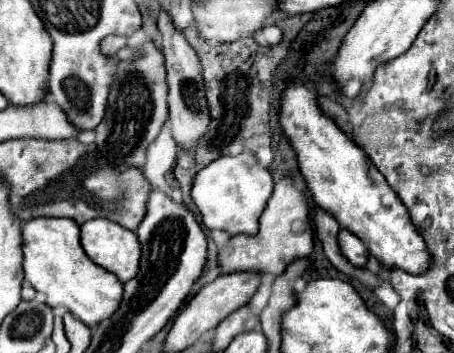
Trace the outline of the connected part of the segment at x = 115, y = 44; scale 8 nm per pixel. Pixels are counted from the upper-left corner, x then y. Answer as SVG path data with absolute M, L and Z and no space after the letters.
M108 36L100 42L100 52L104 56L114 56L120 48L126 46L126 38L124 36Z

